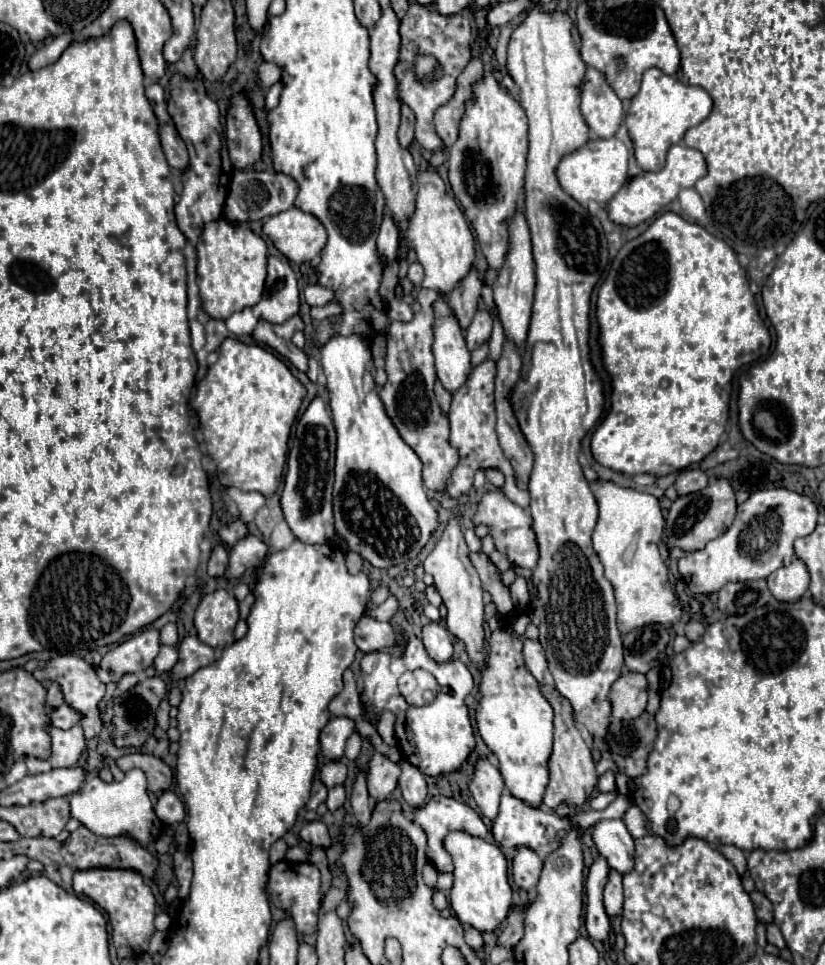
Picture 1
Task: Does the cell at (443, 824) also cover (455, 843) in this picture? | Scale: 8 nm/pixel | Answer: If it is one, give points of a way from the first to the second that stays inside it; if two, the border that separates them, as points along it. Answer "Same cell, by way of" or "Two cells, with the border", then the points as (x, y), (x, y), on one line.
Two cells, with the border (452, 873), (454, 864), (449, 852), (445, 848), (445, 838), (451, 832), (463, 831), (472, 834), (474, 837), (485, 839)

